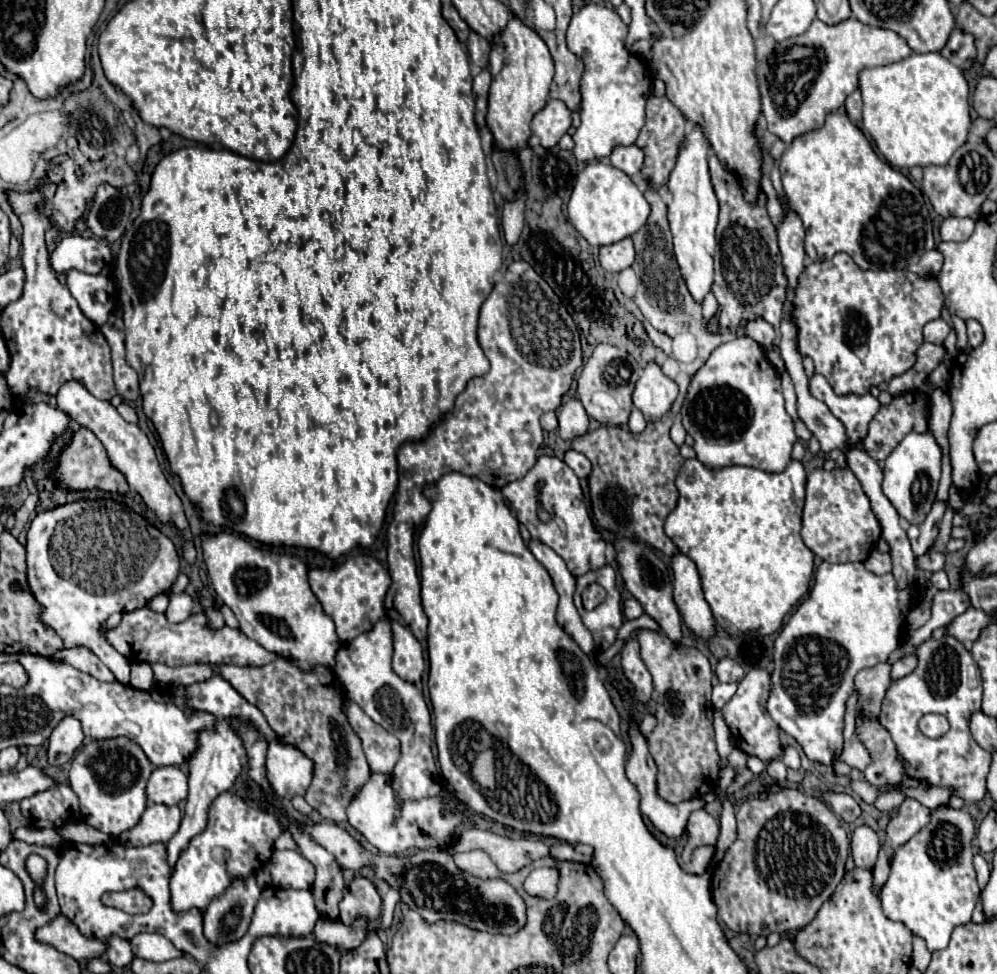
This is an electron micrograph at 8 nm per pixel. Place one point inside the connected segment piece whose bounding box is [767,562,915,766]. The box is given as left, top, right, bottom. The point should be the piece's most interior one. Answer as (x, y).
(852, 619)

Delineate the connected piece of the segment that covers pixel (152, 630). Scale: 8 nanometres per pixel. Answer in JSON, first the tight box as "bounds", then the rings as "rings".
{"bounds":[103,608,277,666],"rings":[[[139,608],[133,612],[125,612],[123,620],[115,628],[103,630],[103,638],[119,652],[123,654],[129,662],[161,662],[167,666],[185,666],[185,664],[197,664],[197,662],[207,662],[207,664],[237,664],[237,666],[263,666],[271,660],[277,658],[277,654],[267,652],[261,648],[257,642],[247,638],[241,630],[233,630],[229,626],[223,626],[217,632],[211,632],[205,626],[205,614],[193,614],[185,622],[171,624],[165,614],[157,614],[153,610]]]}

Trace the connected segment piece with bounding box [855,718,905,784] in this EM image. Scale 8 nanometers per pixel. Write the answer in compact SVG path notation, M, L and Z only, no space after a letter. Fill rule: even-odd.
M857 720L859 740L871 752L873 762L867 766L865 780L871 784L899 784L905 778L905 768L897 758L895 744L889 732L875 720Z

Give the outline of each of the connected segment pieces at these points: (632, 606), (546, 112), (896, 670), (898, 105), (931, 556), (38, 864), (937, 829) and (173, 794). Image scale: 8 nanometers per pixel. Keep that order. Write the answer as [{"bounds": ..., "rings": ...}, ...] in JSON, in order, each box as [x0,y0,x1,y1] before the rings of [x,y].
[{"bounds":[623,598,643,620],"rings":[[[629,598],[629,600],[623,602],[623,612],[625,612],[625,616],[629,620],[635,620],[635,618],[639,618],[643,614],[643,608],[641,608],[641,604],[635,598]]]},{"bounds":[531,100,571,148],"rings":[[[549,100],[547,106],[535,114],[531,122],[533,134],[541,140],[543,148],[555,148],[571,126],[571,112],[561,100]]]},{"bounds":[891,654,917,680],"rings":[[[907,654],[903,658],[899,658],[895,664],[893,664],[893,670],[891,670],[891,678],[897,680],[897,678],[903,678],[907,676],[909,672],[913,672],[913,668],[917,666],[917,656],[915,654]]]},{"bounds":[859,52,971,168],"rings":[[[939,52],[911,54],[893,64],[867,68],[859,74],[859,90],[863,94],[863,130],[873,138],[877,150],[893,168],[947,164],[953,152],[967,142],[971,126],[969,84],[963,70],[945,60]]]},{"bounds":[915,551,945,573],"rings":[[[929,551],[925,554],[925,556],[916,558],[915,563],[919,569],[934,573],[944,568],[945,555],[934,551]]]},{"bounds":[27,854,47,884],"rings":[[[37,854],[29,856],[29,860],[27,860],[27,872],[31,874],[31,878],[33,878],[37,884],[41,884],[41,880],[43,880],[43,876],[45,876],[45,870],[47,870],[47,862],[45,862],[41,856],[37,856]]]},{"bounds":[881,806,981,952],"rings":[[[939,806],[931,812],[931,822],[905,842],[891,858],[891,874],[881,892],[887,918],[903,922],[913,934],[925,938],[931,952],[947,948],[953,928],[969,924],[973,908],[981,896],[977,886],[973,856],[975,826],[967,812]]]},{"bounds":[147,766,187,806],"rings":[[[161,766],[151,772],[147,784],[147,800],[155,804],[175,806],[187,798],[187,776],[177,766]]]}]

